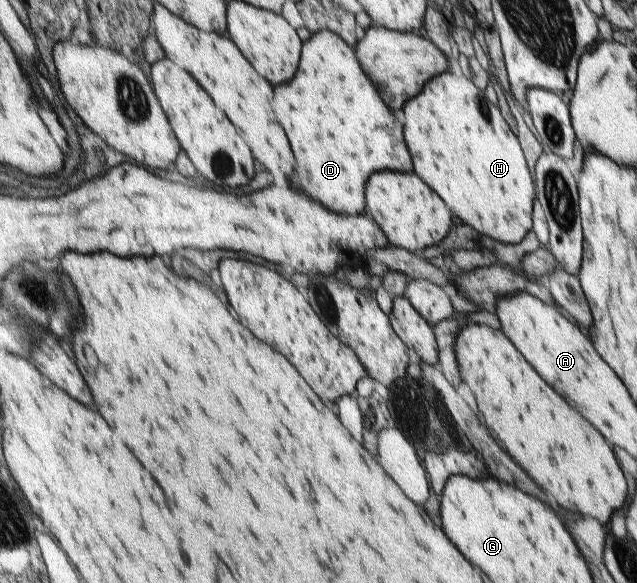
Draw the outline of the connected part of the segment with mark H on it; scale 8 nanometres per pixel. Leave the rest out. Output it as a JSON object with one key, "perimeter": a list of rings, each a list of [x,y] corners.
{"perimeter":[[[446,71],[427,82],[423,92],[404,105],[400,116],[404,125],[405,144],[412,155],[414,173],[421,177],[422,181],[425,181],[430,189],[433,189],[442,198],[448,209],[456,217],[460,217],[464,224],[474,227],[476,231],[493,240],[505,244],[520,244],[533,229],[533,203],[539,201],[538,193],[536,193],[538,176],[534,177],[534,165],[530,165],[530,157],[526,157],[526,145],[522,145],[522,137],[518,137],[516,129],[512,129],[510,121],[506,121],[506,113],[502,113],[502,109],[498,109],[492,104],[486,98],[486,93],[476,87],[472,80],[470,81],[464,74],[462,77],[458,77],[450,71]]]}

